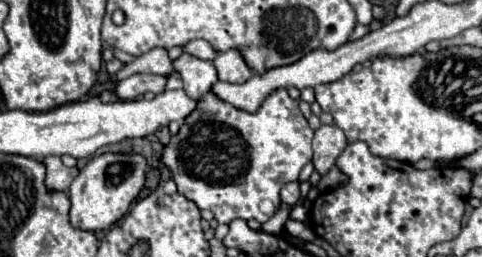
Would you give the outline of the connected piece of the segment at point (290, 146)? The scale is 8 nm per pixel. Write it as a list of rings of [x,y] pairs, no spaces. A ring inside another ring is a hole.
[[[181,53],[173,61],[173,67],[183,79],[185,93],[201,101],[183,121],[179,133],[171,137],[161,157],[173,173],[177,191],[197,203],[199,209],[209,209],[219,223],[231,223],[233,219],[257,219],[265,223],[269,215],[261,213],[259,203],[267,199],[279,209],[281,187],[297,181],[303,165],[313,155],[313,131],[299,111],[299,101],[291,99],[285,89],[279,89],[267,97],[257,113],[249,115],[209,93],[217,81],[213,61]]]

